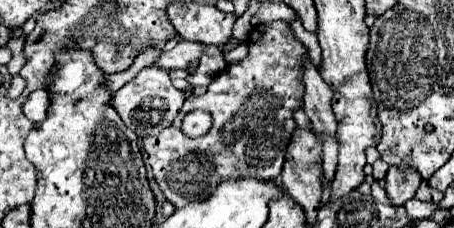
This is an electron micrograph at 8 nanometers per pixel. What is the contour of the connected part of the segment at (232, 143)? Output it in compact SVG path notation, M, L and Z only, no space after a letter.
M275 20L269 24L255 26L249 40L251 40L251 50L247 58L241 60L239 64L229 64L225 70L213 76L211 84L207 86L207 92L203 96L189 96L185 100L185 106L181 108L179 118L195 108L211 110L213 126L205 136L191 140L185 138L179 128L167 128L157 136L143 138L143 150L149 156L147 160L151 164L155 182L159 184L163 196L175 208L183 208L191 202L201 202L203 198L209 198L209 192L215 190L215 186L219 186L223 180L233 180L233 178L269 180L269 178L277 178L283 170L285 150L295 130L293 114L301 108L301 98L305 90L303 64L307 56L307 46L295 38L291 24L285 20Z

